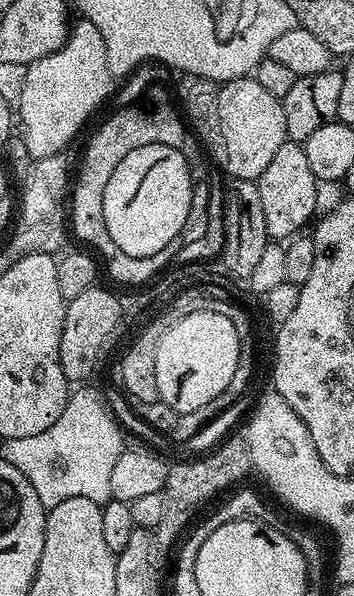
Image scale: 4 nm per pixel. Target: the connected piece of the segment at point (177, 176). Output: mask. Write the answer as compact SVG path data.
M159 145L131 153L119 165L119 173L111 177L111 185L107 185L107 223L111 225L111 233L115 233L115 241L127 253L155 253L164 241L169 241L172 231L183 225L183 217L187 217L187 169L183 169L183 157L171 153L171 149L159 149Z

